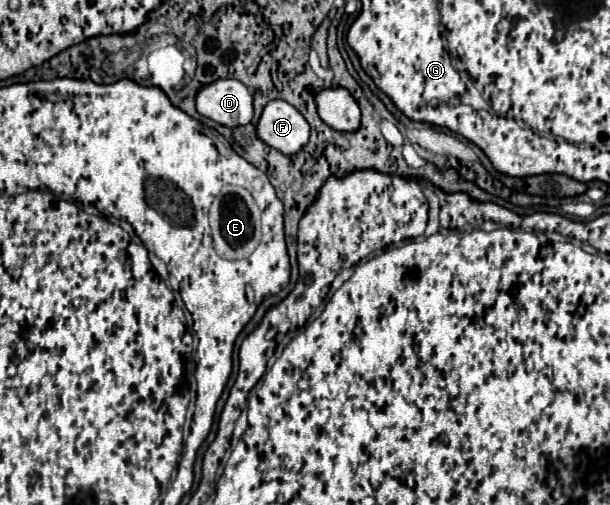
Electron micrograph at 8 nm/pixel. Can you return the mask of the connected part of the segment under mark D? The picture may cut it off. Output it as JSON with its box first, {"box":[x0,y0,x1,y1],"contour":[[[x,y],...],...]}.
{"box":[197,80,253,126],"contour":[[[217,80],[199,90],[197,112],[221,126],[245,126],[253,120],[253,94],[239,80]]]}

